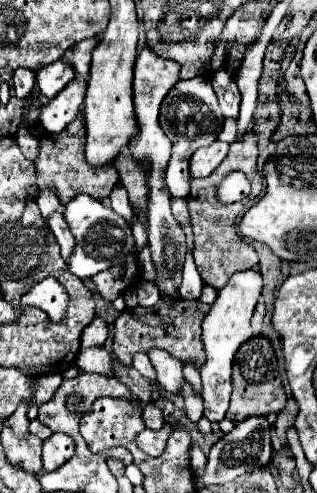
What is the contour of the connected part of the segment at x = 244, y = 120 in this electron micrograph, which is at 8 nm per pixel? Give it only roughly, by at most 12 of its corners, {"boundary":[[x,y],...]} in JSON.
{"boundary":[[263,24],[235,82],[241,92],[239,132],[251,130],[257,82],[275,26]]}

